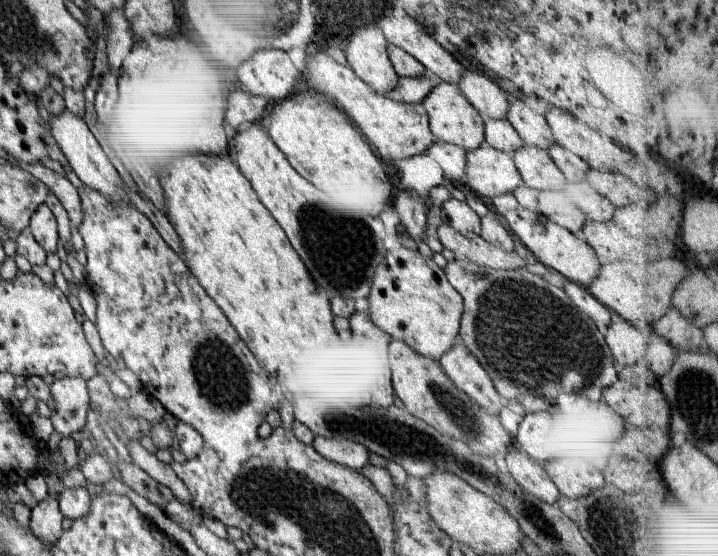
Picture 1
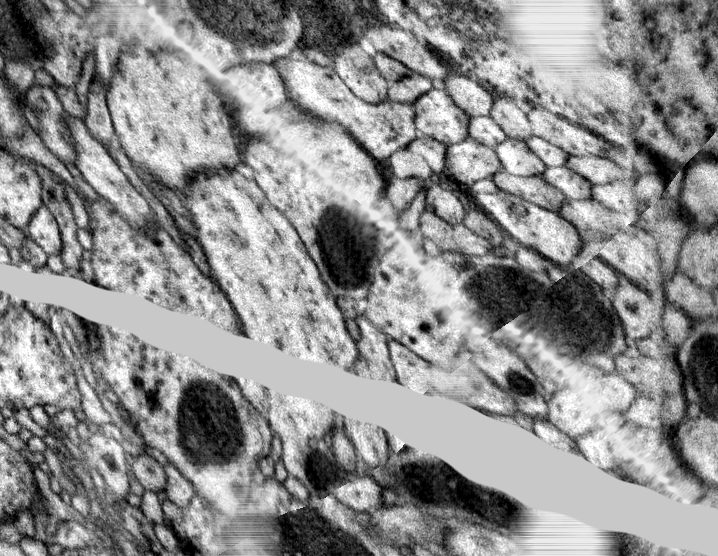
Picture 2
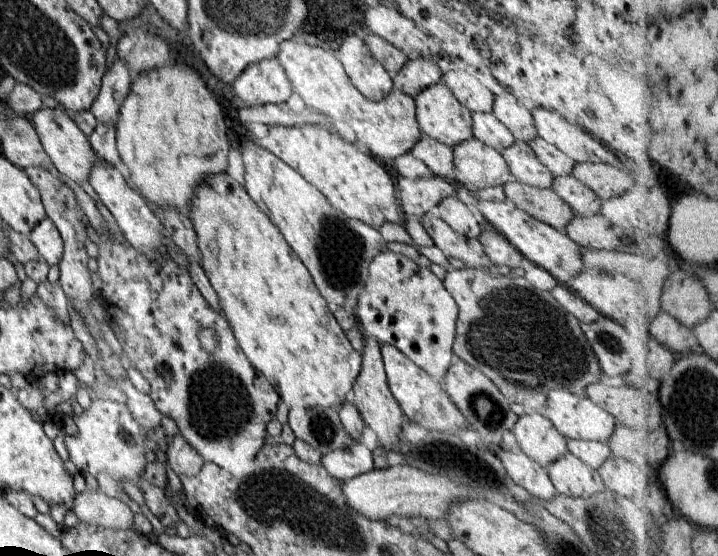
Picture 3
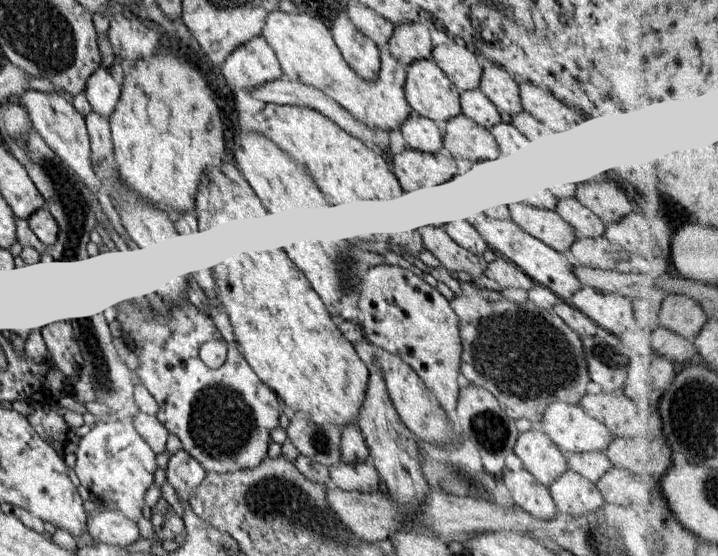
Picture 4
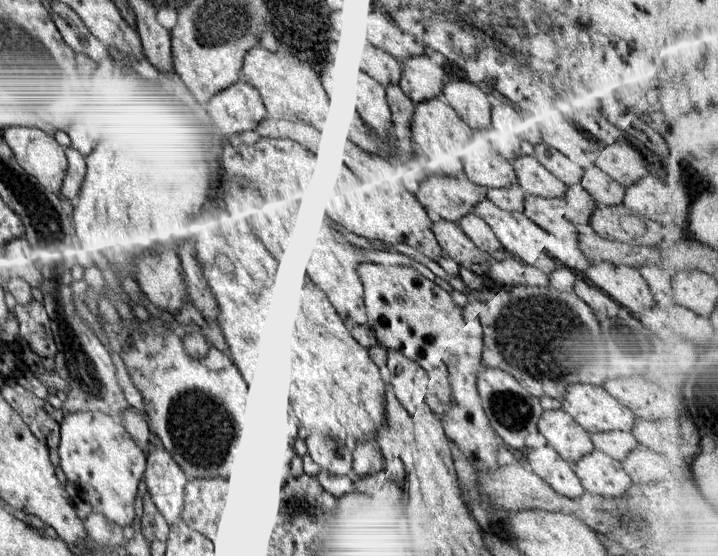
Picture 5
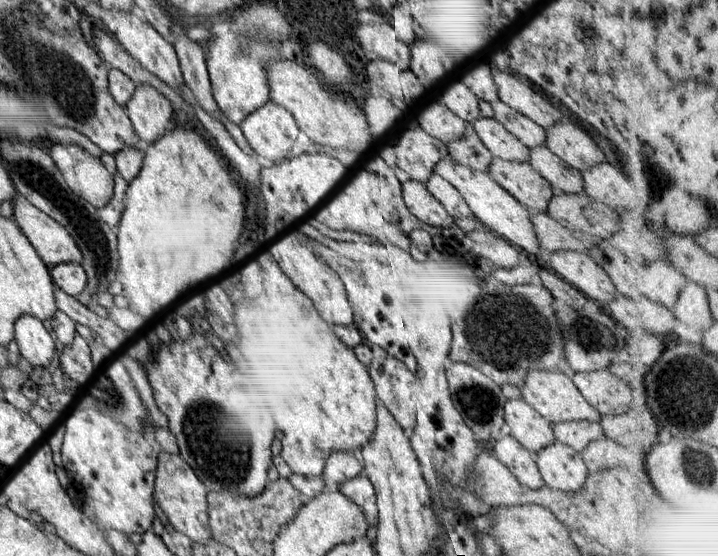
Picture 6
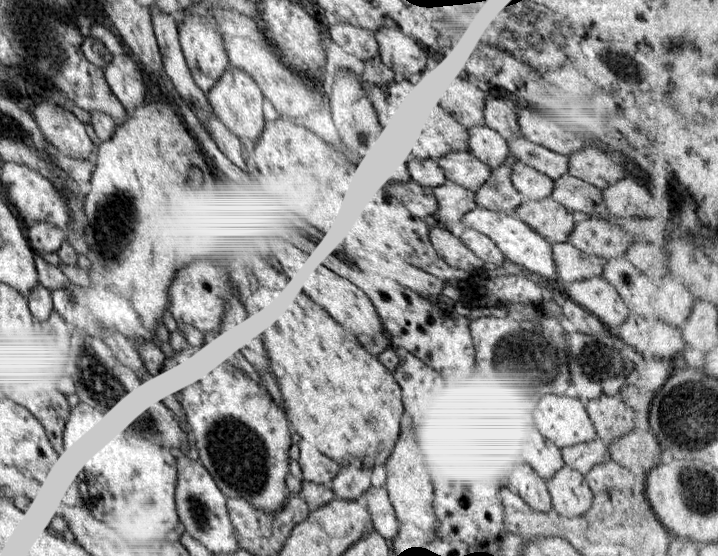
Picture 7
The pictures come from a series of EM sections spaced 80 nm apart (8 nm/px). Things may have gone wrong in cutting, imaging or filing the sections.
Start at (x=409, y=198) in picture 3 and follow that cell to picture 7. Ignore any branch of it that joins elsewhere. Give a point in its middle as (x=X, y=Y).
(x=453, y=202)

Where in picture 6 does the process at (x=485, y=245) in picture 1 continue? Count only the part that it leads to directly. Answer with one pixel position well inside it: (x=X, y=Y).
(x=424, y=207)

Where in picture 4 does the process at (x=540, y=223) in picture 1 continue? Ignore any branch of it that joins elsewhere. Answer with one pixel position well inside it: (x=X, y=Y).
(x=548, y=268)

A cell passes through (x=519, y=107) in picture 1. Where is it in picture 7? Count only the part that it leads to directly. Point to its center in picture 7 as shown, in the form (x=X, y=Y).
(x=502, y=115)

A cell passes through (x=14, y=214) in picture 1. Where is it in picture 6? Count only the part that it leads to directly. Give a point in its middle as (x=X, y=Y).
(x=55, y=247)

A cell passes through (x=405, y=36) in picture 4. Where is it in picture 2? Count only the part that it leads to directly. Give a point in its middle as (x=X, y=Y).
(x=407, y=90)

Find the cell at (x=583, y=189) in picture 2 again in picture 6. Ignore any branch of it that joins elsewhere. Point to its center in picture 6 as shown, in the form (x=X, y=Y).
(x=562, y=179)

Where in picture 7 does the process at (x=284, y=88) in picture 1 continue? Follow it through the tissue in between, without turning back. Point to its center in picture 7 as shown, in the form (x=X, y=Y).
(x=238, y=103)

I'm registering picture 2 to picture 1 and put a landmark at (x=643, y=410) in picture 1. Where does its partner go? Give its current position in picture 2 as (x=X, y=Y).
(x=659, y=378)

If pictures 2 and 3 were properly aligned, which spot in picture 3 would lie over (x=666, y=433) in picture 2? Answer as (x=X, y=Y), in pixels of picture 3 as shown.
(x=652, y=468)

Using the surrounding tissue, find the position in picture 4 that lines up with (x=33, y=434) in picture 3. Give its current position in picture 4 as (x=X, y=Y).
(x=39, y=454)

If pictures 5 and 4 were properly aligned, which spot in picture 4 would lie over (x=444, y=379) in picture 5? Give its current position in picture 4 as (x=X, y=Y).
(x=426, y=403)

